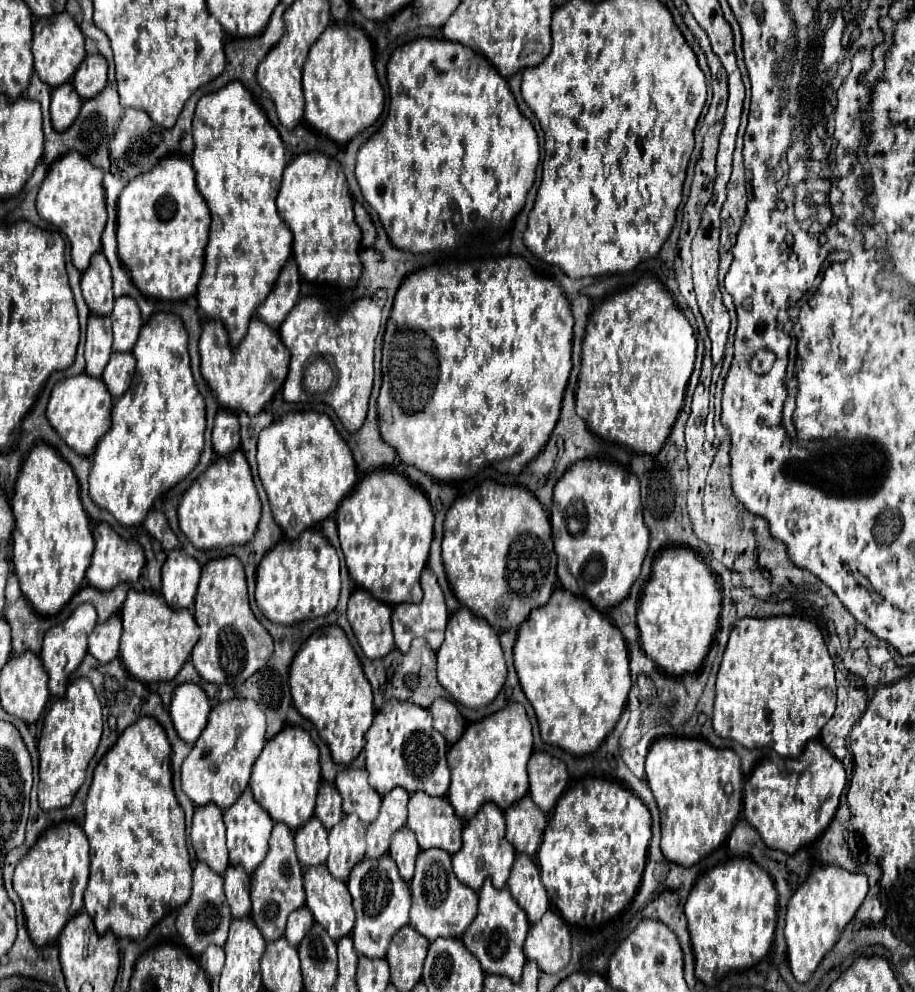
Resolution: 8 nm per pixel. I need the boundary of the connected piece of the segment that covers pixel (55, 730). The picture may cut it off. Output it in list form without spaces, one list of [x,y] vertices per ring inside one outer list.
[[[87,678],[69,684],[67,694],[53,704],[43,720],[39,736],[39,806],[43,810],[65,808],[85,780],[85,770],[101,740],[101,704]]]

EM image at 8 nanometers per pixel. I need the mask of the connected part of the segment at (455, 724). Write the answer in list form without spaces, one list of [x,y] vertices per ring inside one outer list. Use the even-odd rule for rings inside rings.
[[[439,698],[429,706],[429,712],[433,716],[435,728],[445,736],[447,744],[453,744],[455,740],[459,740],[459,736],[465,730],[465,718],[459,714],[453,702],[449,702],[447,698]]]

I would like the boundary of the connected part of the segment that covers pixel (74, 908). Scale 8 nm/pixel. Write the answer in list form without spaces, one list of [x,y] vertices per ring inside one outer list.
[[[63,822],[39,836],[31,852],[23,856],[13,872],[13,888],[23,904],[23,914],[27,920],[27,930],[35,946],[55,944],[59,932],[75,914],[83,908],[83,892],[89,878],[89,856],[87,856],[87,836],[81,826],[73,822]]]

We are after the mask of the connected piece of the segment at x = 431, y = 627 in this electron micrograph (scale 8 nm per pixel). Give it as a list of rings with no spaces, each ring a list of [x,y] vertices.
[[[425,568],[421,572],[421,588],[425,592],[423,600],[419,606],[405,606],[405,604],[397,604],[393,608],[393,634],[395,634],[395,646],[401,650],[401,652],[407,652],[409,646],[411,646],[411,640],[413,638],[425,638],[429,642],[429,646],[433,650],[437,650],[443,642],[443,632],[445,632],[445,626],[447,626],[447,620],[449,620],[449,612],[447,612],[447,606],[445,606],[445,598],[443,598],[443,590],[435,578],[435,574]]]

